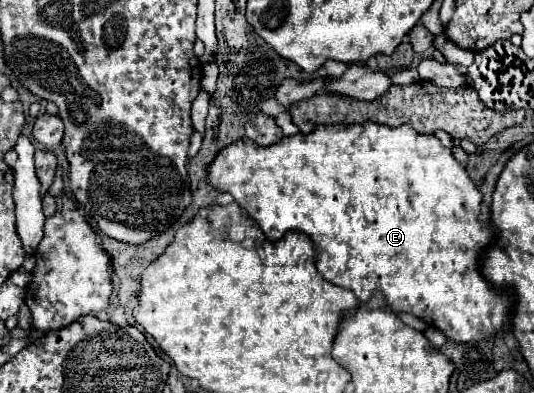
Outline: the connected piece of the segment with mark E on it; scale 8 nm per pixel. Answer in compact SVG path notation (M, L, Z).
M367 121L365 125L317 125L317 129L313 129L311 133L303 135L291 135L291 137L283 137L281 141L277 141L275 145L257 145L255 141L249 139L241 139L241 141L233 141L231 145L223 147L215 159L209 163L207 167L207 183L221 193L231 193L233 199L243 205L243 209L251 215L251 219L261 227L261 231L265 233L265 237L269 241L277 241L281 239L287 231L301 231L307 233L315 245L317 245L317 269L319 273L345 289L351 289L355 293L355 297L361 303L367 303L375 293L383 293L385 303L391 307L391 311L401 313L407 311L419 319L423 319L425 323L429 323L431 327L437 327L445 333L447 339L457 341L457 343L467 343L467 341L475 341L475 339L485 339L495 335L497 331L503 329L505 319L509 319L509 311L513 305L513 295L507 291L499 291L493 289L479 273L479 255L481 251L493 241L493 229L489 223L479 223L479 207L481 207L481 193L477 191L477 187L473 185L473 181L469 179L465 167L461 167L453 155L451 149L443 147L439 143L437 137L433 135L423 135L417 133L411 125L401 125L397 129L387 127L387 125L379 125L373 121Z

